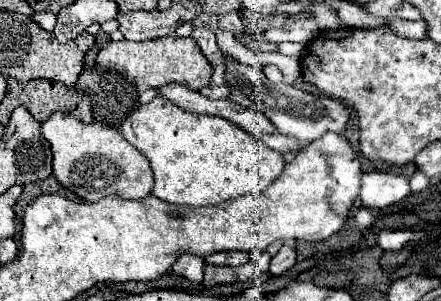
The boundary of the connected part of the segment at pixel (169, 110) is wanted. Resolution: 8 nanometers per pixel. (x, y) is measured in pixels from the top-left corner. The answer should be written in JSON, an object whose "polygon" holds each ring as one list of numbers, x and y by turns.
{"polygon":[[162,97,136,109,124,121,122,135,148,157,154,173,152,195,176,205,208,207,248,193,260,193,284,169,282,155,242,127,222,117,188,113]]}

